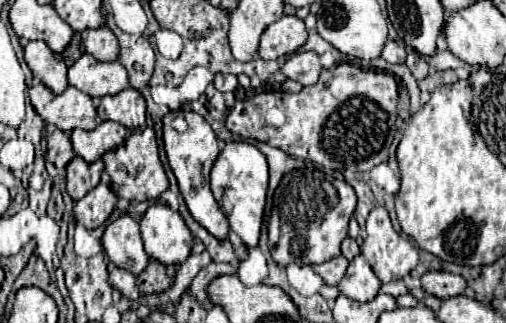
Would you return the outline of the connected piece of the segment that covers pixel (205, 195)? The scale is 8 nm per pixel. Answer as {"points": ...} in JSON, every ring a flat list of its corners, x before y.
{"points":[[184,111,184,119,188,121,188,129,184,133,178,133,172,127,172,119,176,115,168,113,164,117,164,147,166,147,166,155,168,155,168,163,178,179,178,187,182,191,182,197,188,205,188,211,192,213,192,217,216,239,226,241,228,233,230,233,230,225,226,215,222,213,220,205,216,203,212,191,210,191,210,171,216,163,216,157,220,155,220,143,212,131,212,127,206,123,204,117,200,117,194,111]]}

